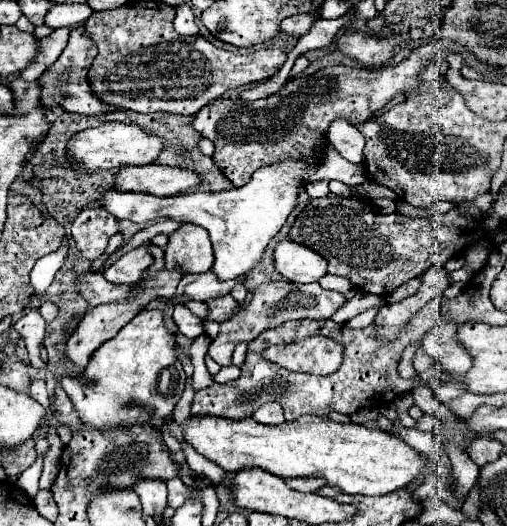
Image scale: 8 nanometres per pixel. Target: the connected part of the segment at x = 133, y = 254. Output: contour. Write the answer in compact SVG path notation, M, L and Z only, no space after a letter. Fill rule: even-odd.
M145 242L139 248L133 248L131 252L125 252L111 268L107 268L107 278L115 284L127 284L137 286L143 278L143 272L151 266L153 256L149 252L149 242Z

